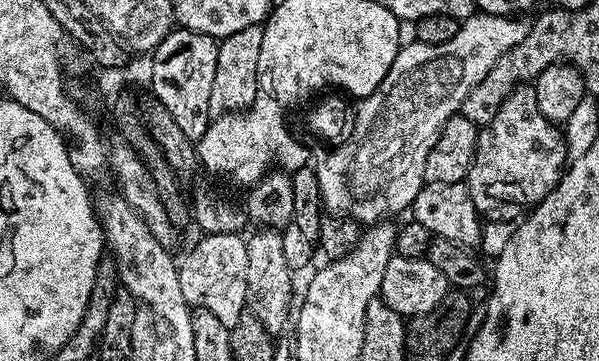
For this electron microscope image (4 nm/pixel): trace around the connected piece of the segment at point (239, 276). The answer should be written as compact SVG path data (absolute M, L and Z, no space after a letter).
M214 233L201 238L178 265L182 299L186 299L189 307L214 315L231 327L238 323L248 304L245 238L240 233Z

